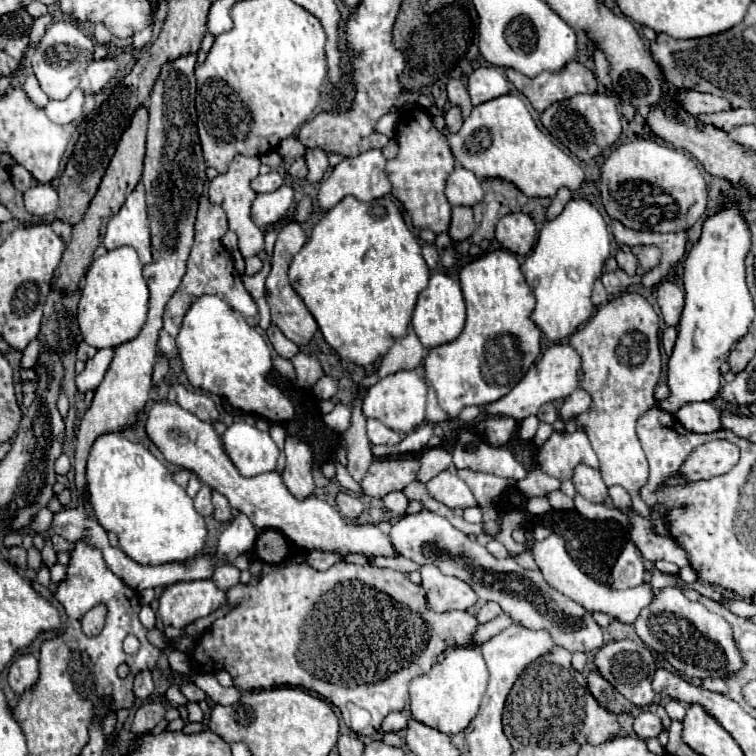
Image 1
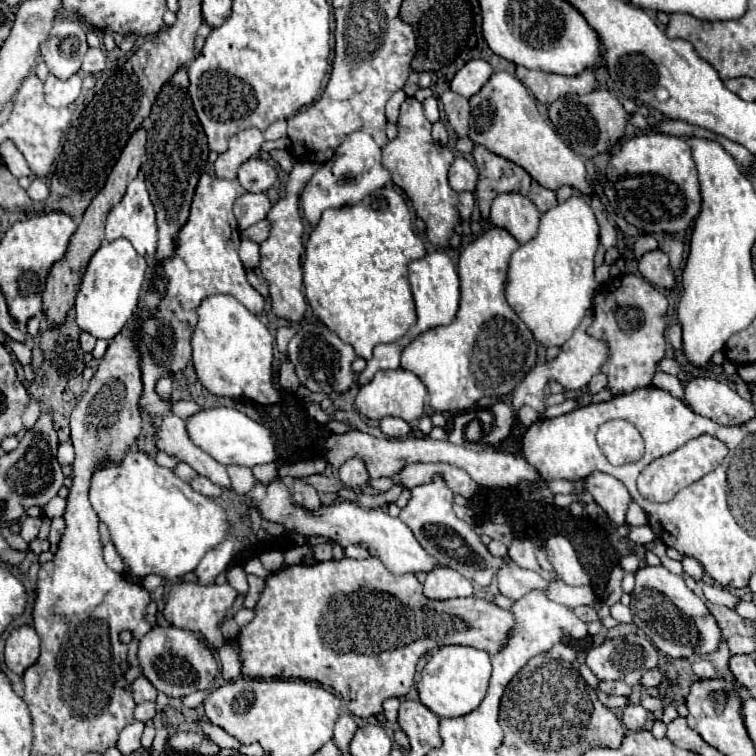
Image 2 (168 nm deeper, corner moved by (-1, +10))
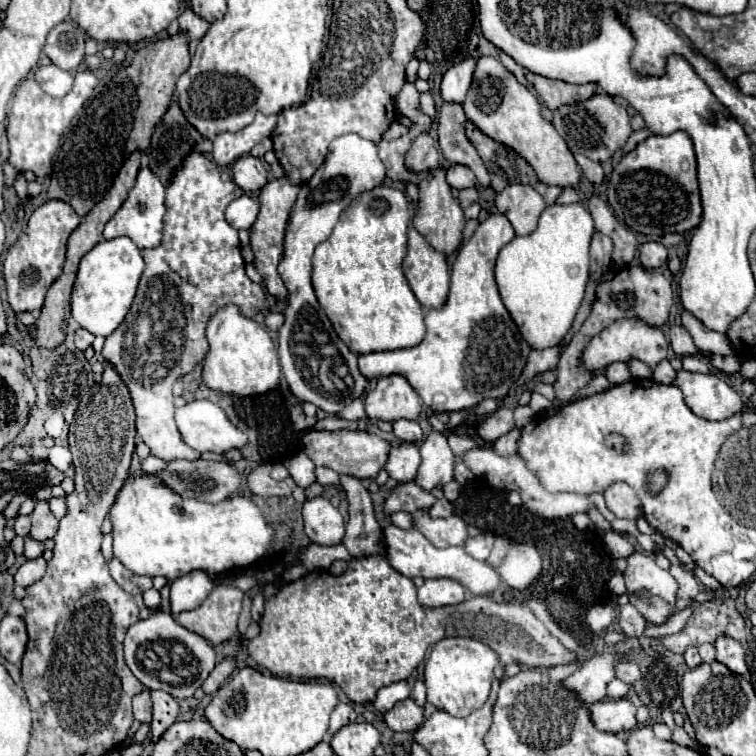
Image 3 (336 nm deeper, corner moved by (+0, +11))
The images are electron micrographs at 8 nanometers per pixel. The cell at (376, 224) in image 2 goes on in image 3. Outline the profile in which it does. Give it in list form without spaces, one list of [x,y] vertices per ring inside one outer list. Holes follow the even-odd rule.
[[[380,185],[372,191],[358,195],[340,215],[332,235],[322,241],[312,257],[312,287],[316,299],[338,337],[348,345],[356,355],[374,353],[374,351],[394,351],[402,347],[414,347],[424,339],[424,311],[418,299],[414,297],[404,271],[402,261],[408,253],[408,223],[410,209],[408,199],[402,191]]]

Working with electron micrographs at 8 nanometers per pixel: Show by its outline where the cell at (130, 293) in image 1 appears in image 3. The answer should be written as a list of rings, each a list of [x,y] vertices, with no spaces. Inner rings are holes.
[[[128,237],[100,241],[80,261],[78,277],[72,291],[72,317],[76,319],[76,323],[92,335],[108,337],[110,333],[114,333],[130,311],[142,271],[144,261],[140,249]]]

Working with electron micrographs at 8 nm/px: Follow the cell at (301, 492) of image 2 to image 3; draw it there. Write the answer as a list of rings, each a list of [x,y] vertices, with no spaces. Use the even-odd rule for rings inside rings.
[[[326,497],[306,499],[302,505],[304,529],[312,543],[338,545],[344,537],[344,519]]]

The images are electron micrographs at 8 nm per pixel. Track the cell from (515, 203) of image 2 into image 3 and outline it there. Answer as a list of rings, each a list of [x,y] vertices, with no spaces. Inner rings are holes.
[[[522,183],[508,185],[496,195],[494,203],[498,213],[508,217],[516,235],[530,235],[538,225],[538,217],[546,209],[544,199],[530,185]]]

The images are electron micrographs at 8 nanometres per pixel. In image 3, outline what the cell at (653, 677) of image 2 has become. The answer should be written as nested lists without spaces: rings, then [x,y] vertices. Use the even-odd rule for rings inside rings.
[[[626,663],[626,665],[618,665],[618,673],[616,673],[618,679],[622,679],[624,683],[632,685],[634,681],[638,681],[642,677],[642,671],[636,663]]]

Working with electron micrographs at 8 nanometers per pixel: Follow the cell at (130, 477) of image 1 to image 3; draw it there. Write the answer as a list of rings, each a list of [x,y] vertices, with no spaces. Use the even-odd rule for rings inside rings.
[[[146,473],[124,481],[108,511],[108,519],[112,521],[114,557],[136,575],[162,575],[170,581],[194,569],[218,575],[232,567],[254,565],[266,555],[272,541],[272,529],[254,501],[230,497],[216,505],[202,503],[178,495],[160,477]]]

